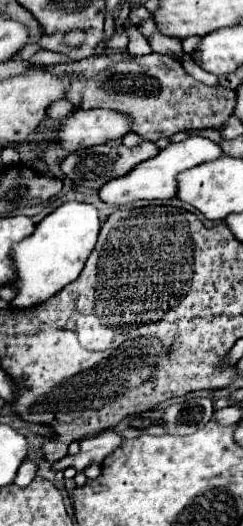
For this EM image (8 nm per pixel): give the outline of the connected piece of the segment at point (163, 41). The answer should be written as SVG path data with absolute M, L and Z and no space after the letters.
M158 28L154 34L150 34L148 38L148 44L154 52L160 52L160 54L174 54L174 56L180 56L182 54L182 44L176 40L176 38L168 38L166 34L160 34Z

